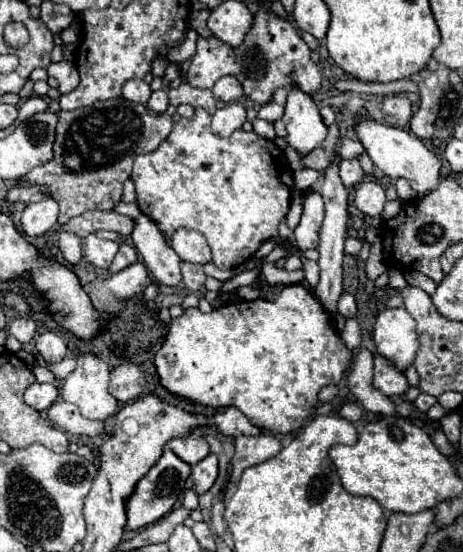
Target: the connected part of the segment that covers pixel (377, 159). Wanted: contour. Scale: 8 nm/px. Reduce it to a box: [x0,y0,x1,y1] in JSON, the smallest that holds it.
[355,115,441,197]

